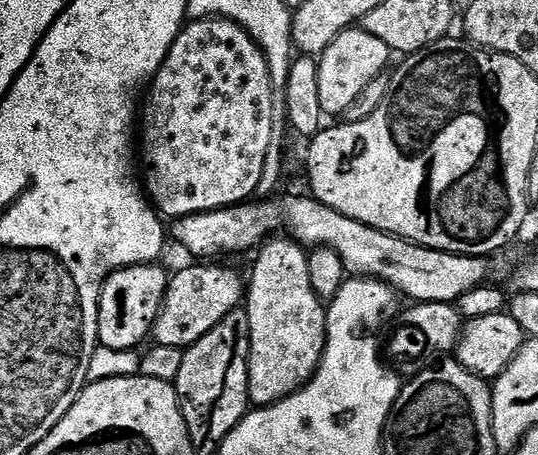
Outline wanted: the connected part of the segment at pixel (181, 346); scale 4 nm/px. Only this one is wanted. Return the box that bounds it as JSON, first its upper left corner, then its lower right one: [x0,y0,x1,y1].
[152,263,246,351]

